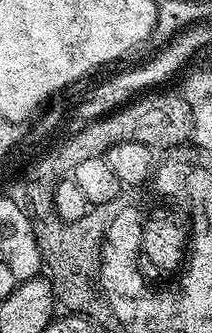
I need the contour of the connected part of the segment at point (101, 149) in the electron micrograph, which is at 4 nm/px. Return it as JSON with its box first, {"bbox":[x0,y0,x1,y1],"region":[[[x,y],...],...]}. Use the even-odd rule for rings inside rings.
{"bbox":[34,91,194,187],"region":[[[177,91],[158,92],[155,96],[148,95],[152,94],[130,100],[125,106],[119,107],[102,118],[99,124],[86,129],[86,132],[83,132],[73,142],[65,143],[61,151],[55,152],[50,159],[46,159],[46,165],[41,164],[37,167],[37,171],[34,172],[35,176],[44,175],[45,182],[52,183],[56,187],[59,184],[59,177],[66,172],[67,168],[74,171],[74,164],[85,162],[87,158],[105,157],[108,149],[120,142],[140,142],[155,150],[161,150],[161,148],[174,150],[185,145],[194,134],[192,110],[188,102]]]}

